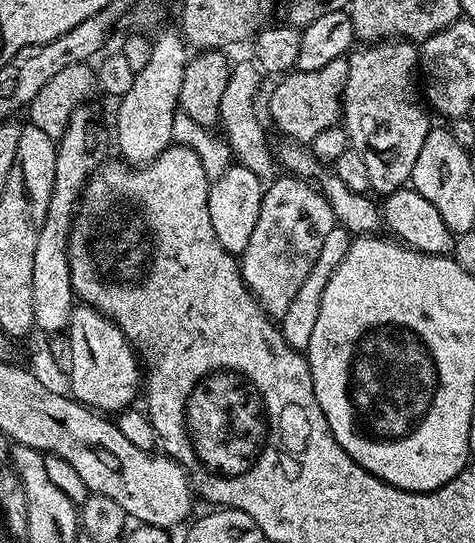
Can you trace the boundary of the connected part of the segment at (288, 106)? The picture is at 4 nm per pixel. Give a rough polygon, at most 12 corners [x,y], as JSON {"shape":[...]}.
{"shape":[[344,57],[281,76],[266,113],[289,141],[341,120]]}

